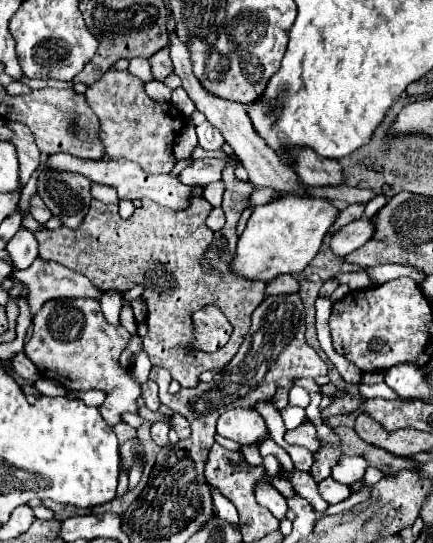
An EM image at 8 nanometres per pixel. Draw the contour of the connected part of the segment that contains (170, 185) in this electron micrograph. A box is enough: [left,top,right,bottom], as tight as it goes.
[19,154,195,210]

